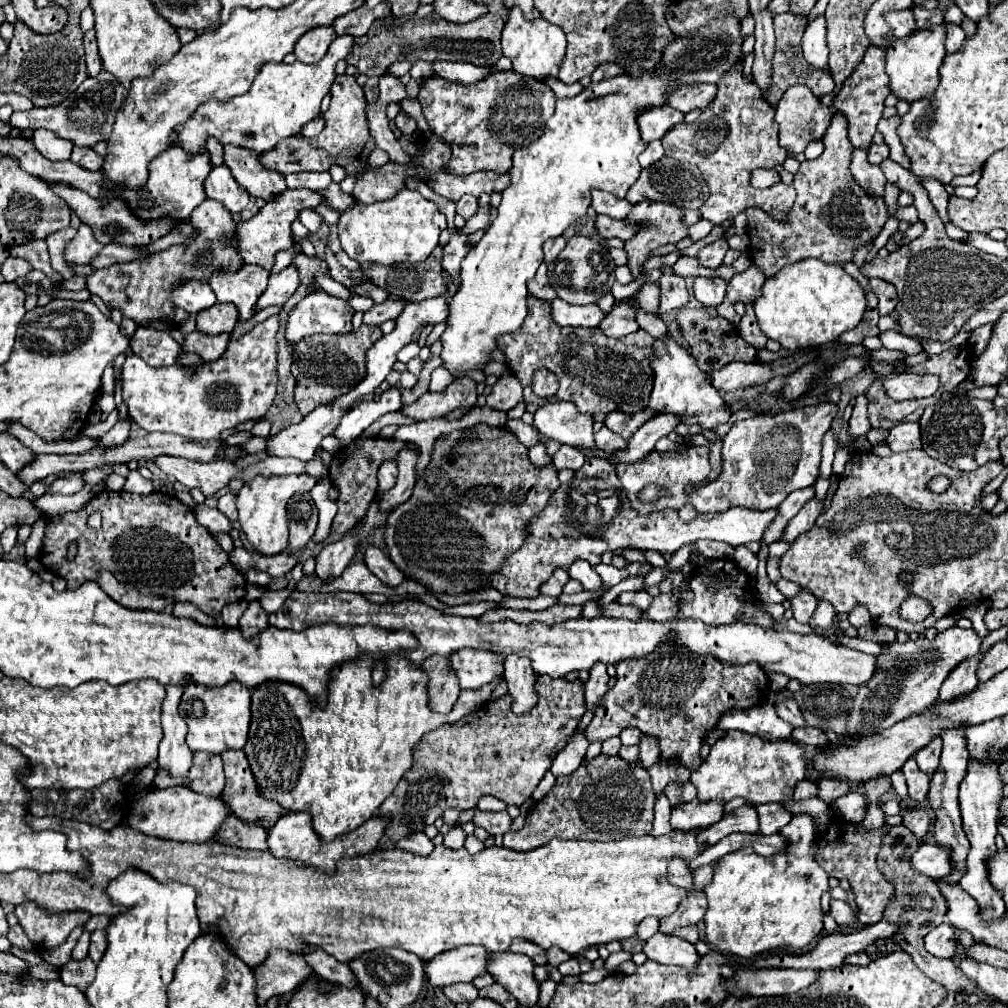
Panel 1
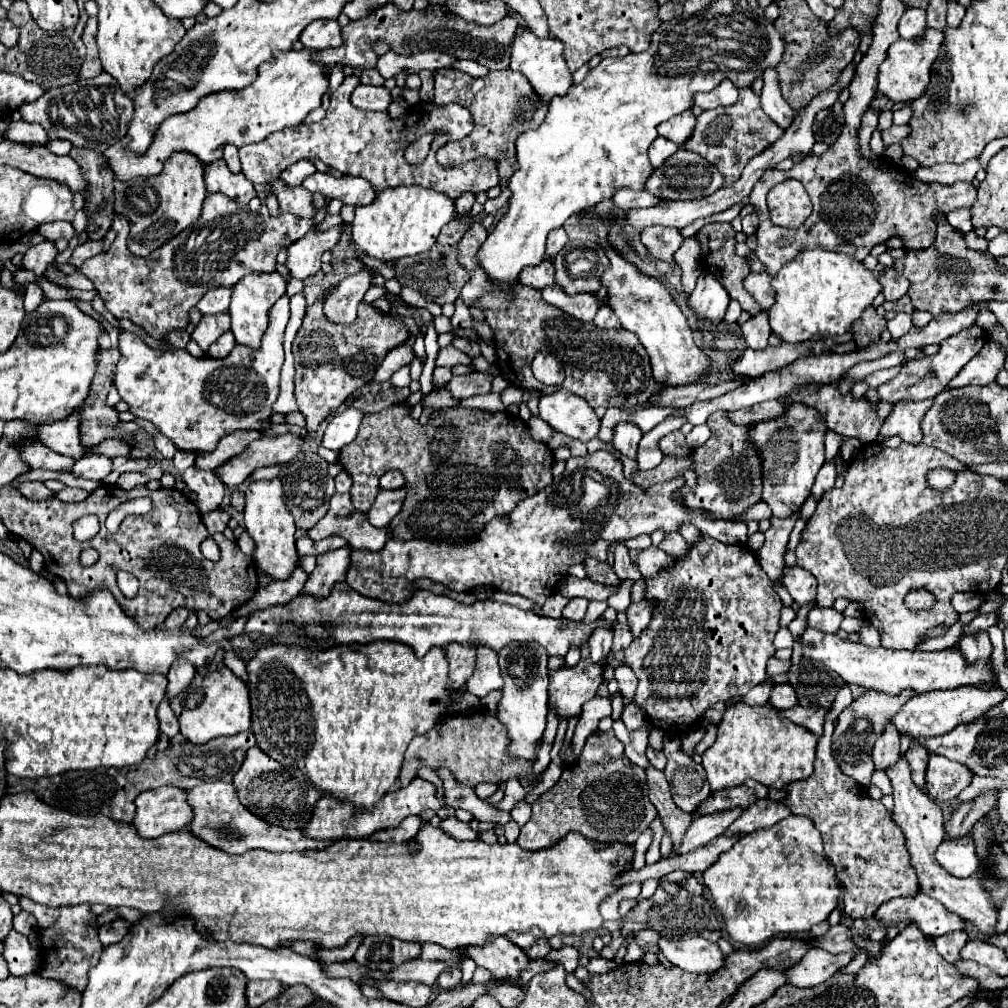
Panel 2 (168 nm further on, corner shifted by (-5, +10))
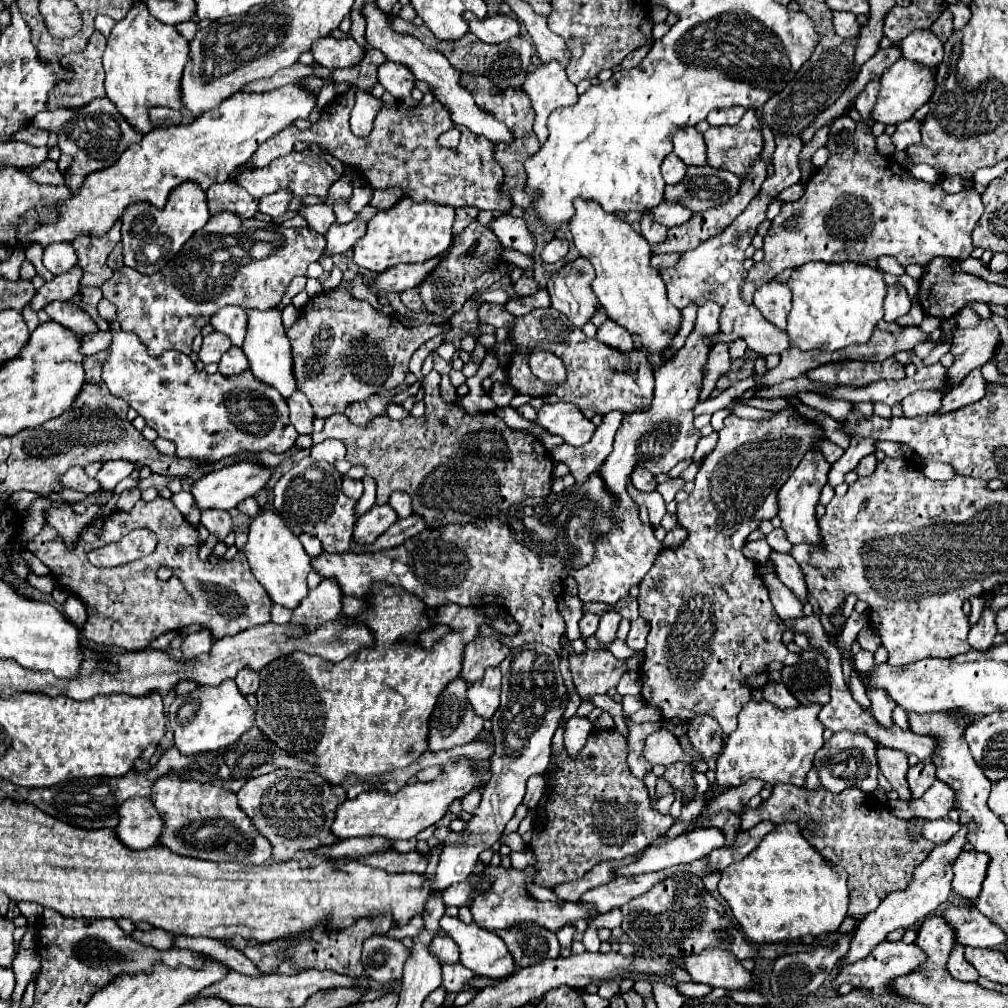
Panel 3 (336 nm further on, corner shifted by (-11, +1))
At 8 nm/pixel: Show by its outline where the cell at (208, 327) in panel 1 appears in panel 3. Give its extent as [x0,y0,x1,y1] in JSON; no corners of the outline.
[200,333,232,365]

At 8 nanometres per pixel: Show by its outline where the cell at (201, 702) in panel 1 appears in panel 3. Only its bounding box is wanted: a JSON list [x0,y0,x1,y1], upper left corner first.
[168,679,254,755]

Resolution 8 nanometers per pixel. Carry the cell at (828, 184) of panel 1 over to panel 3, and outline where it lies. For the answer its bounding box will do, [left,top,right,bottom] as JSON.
[742,123,984,303]

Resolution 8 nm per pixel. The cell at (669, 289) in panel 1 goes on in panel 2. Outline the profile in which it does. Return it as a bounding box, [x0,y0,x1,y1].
[642,226,682,266]

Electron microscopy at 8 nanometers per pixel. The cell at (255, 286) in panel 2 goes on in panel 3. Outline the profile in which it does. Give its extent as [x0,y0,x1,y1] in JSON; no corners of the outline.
[242,307,296,401]

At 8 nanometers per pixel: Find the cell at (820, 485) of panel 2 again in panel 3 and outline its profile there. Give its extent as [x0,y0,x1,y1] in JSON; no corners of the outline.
[828,437,876,487]

